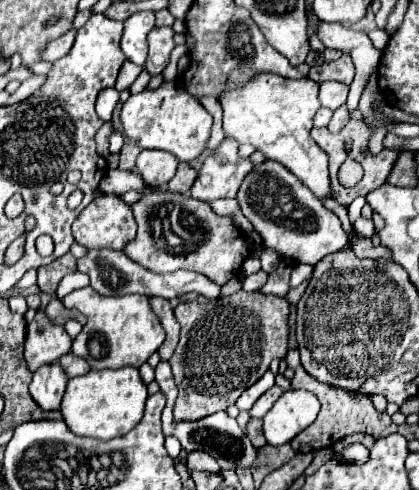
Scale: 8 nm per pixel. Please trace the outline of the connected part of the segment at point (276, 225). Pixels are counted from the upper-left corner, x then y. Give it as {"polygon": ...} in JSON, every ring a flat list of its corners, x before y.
{"polygon":[[266,160,246,176,244,186,240,186,238,192,238,204,242,214,260,234,264,250,272,250,280,258,314,266,324,256,334,254,348,244,348,236,338,216,326,210,322,202,304,188,292,172,288,172,288,168,274,160]]}

